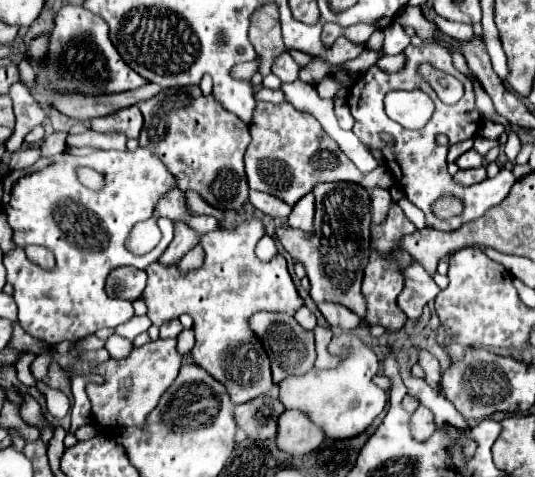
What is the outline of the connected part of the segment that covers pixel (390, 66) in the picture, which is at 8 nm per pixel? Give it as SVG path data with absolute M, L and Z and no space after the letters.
M398 54L398 56L382 56L376 66L380 70L384 70L384 72L398 72L404 66L404 54Z

